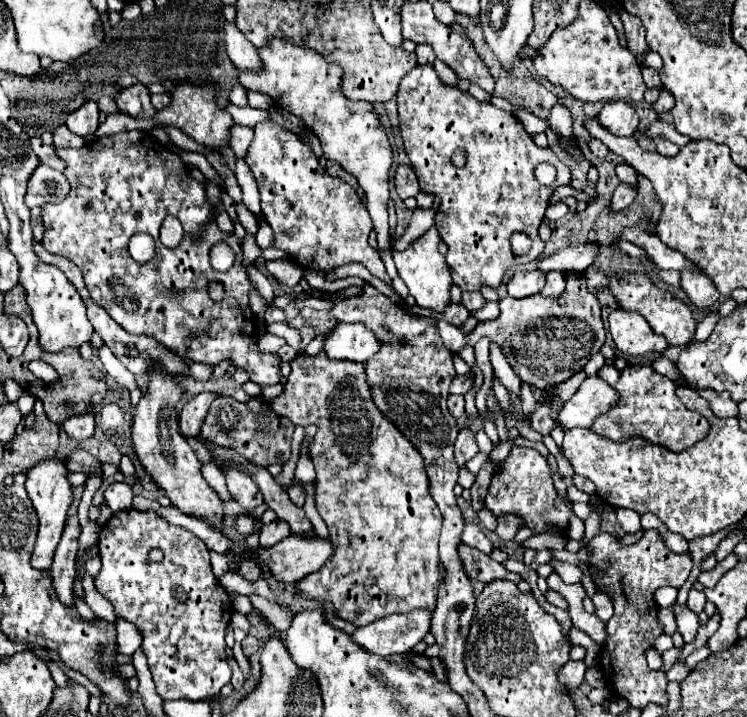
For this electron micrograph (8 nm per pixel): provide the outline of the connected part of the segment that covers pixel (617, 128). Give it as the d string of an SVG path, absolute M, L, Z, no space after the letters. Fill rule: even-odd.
M608 102L598 114L598 122L614 136L634 136L638 126L636 110L626 102Z

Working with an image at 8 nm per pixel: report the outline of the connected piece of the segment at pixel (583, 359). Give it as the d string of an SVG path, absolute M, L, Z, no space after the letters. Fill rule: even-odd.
M566 272L564 278L566 290L558 298L534 294L530 298L514 300L506 296L500 300L500 316L496 320L480 322L470 336L460 334L460 328L448 324L446 320L438 320L438 330L446 348L456 352L460 350L460 342L464 344L466 338L470 338L470 342L478 342L482 336L498 344L508 342L510 352L514 354L514 362L510 362L510 366L524 384L546 390L564 382L582 370L592 354L600 352L606 336L600 318L600 304L596 296L586 288L584 276L580 272Z

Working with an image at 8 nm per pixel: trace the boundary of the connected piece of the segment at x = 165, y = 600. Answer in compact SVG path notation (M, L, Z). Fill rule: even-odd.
M122 510L112 514L98 538L102 568L94 578L96 590L114 606L118 618L134 624L142 634L142 652L146 654L156 692L162 700L210 700L230 682L232 668L226 656L224 632L232 616L232 602L210 568L210 552L206 544L192 532L168 524L150 510ZM158 548L164 552L160 562L152 562L148 552Z

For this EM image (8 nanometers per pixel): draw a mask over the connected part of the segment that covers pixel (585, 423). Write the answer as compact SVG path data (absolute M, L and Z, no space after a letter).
M590 376L584 380L578 392L562 406L556 420L564 430L578 426L590 428L594 416L606 412L606 408L610 408L614 400L618 400L618 396L614 396L614 388L598 376Z

